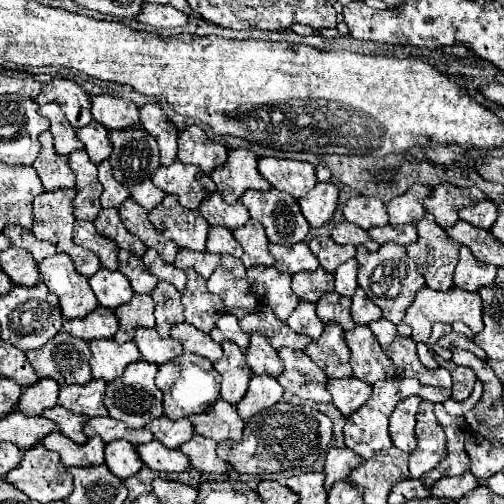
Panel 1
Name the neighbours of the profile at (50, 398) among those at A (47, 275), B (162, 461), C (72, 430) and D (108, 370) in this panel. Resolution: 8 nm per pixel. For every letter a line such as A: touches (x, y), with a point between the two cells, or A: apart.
A: apart
B: apart
C: touches (49, 407)
D: apart

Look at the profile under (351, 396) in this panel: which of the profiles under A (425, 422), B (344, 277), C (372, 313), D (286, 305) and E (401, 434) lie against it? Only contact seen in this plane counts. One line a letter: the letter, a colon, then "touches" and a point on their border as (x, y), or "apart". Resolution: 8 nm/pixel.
A: apart
B: apart
C: apart
D: apart
E: apart

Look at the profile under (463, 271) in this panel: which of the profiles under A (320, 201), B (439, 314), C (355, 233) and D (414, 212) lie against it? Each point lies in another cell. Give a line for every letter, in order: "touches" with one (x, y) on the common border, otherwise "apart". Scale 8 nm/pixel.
A: apart
B: touches (465, 290)
C: apart
D: apart

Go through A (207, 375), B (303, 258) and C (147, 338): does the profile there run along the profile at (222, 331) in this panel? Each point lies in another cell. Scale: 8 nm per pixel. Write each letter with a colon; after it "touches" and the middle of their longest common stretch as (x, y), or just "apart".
A: apart
B: apart
C: apart

